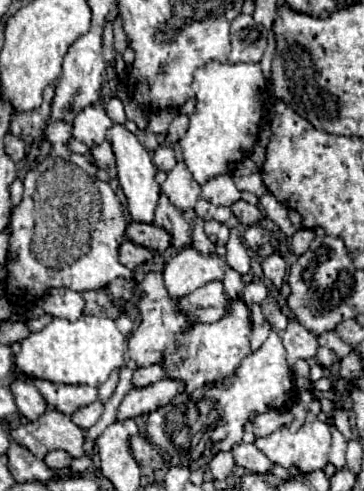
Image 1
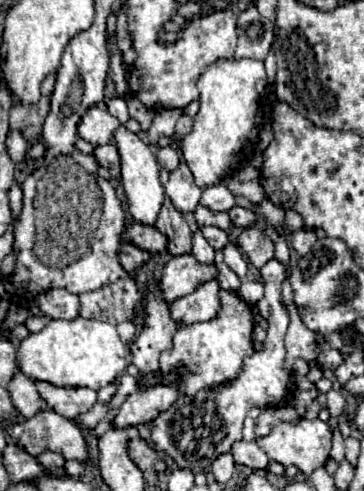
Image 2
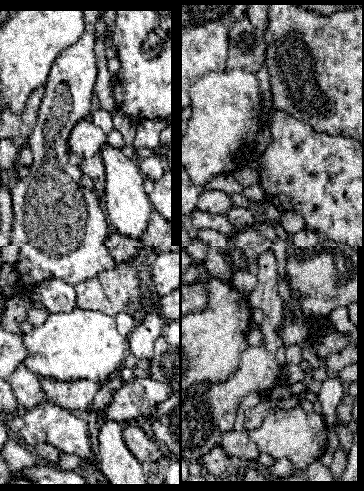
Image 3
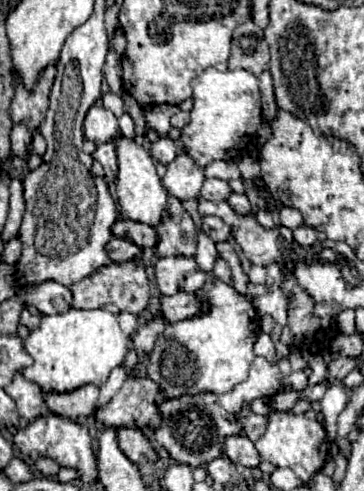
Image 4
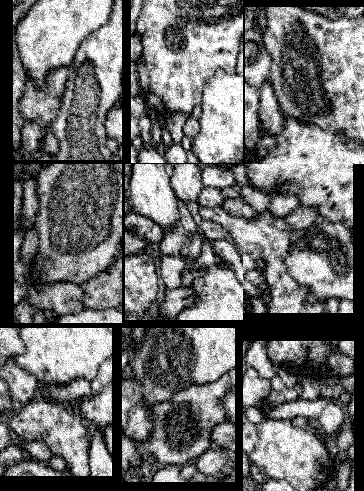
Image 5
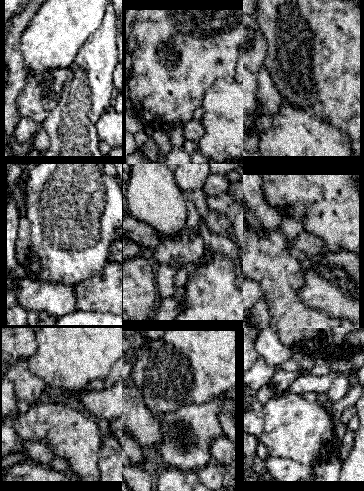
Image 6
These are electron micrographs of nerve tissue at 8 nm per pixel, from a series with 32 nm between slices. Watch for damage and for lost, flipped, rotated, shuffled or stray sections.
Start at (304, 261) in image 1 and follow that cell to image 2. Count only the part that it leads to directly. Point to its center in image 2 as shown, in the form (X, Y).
(329, 290)

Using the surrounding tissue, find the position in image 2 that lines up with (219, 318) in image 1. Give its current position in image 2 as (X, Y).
(218, 317)

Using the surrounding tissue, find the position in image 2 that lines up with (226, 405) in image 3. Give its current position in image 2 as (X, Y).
(233, 413)

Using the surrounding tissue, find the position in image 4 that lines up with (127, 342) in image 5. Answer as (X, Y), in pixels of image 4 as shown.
(135, 345)

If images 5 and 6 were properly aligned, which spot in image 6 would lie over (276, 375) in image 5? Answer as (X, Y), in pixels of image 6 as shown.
(287, 356)

